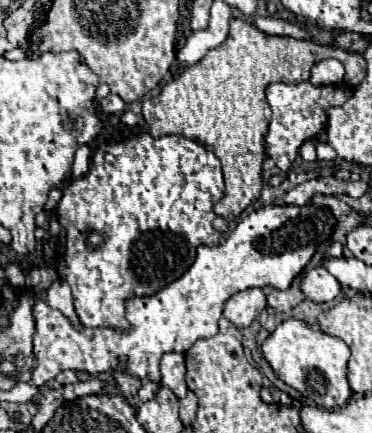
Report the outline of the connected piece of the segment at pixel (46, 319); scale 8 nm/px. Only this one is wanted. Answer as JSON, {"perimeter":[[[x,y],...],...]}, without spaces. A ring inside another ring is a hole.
{"perimeter":[[[268,204],[254,212],[250,212],[226,238],[222,246],[200,246],[196,262],[188,268],[188,272],[178,278],[176,282],[162,288],[158,294],[150,298],[132,298],[126,302],[126,318],[130,322],[130,330],[112,330],[112,328],[74,328],[68,318],[60,312],[50,308],[46,302],[34,304],[34,318],[36,318],[36,334],[34,334],[34,354],[38,358],[38,366],[34,368],[30,384],[40,386],[40,394],[48,388],[44,384],[52,380],[58,370],[86,370],[90,374],[106,372],[124,368],[120,362],[126,356],[126,372],[140,378],[140,380],[160,380],[160,358],[166,352],[186,352],[198,338],[210,338],[218,332],[218,320],[222,316],[224,302],[246,288],[258,286],[272,286],[278,290],[288,290],[292,280],[306,268],[310,258],[316,254],[318,246],[330,240],[336,226],[336,218],[328,208],[316,204],[304,206],[290,206],[290,204]]]}

